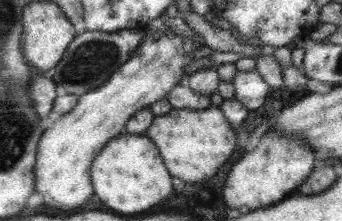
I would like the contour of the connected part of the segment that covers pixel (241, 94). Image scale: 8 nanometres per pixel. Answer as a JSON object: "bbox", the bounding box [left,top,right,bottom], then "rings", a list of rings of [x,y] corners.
{"bbox":[232,71,271,110],"rings":[[[237,71],[232,85],[235,89],[235,98],[248,110],[256,110],[262,107],[269,97],[271,87],[258,71]]]}

